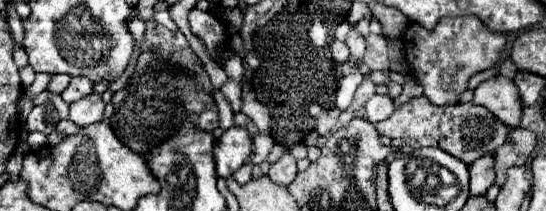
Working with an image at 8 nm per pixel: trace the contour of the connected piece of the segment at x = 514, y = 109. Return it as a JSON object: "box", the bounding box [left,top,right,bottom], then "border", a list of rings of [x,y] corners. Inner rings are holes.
{"box":[473,77,523,129],"border":[[[491,77],[483,81],[475,89],[473,103],[487,107],[493,115],[497,115],[507,127],[515,129],[521,123],[523,103],[519,97],[519,89],[513,79],[507,77]]]}

